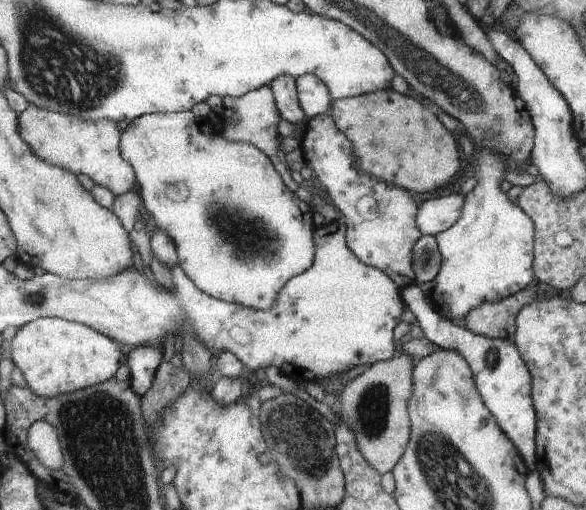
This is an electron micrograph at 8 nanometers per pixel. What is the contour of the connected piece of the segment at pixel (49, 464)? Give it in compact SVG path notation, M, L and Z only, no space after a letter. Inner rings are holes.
M35 421L27 431L29 448L37 460L49 470L59 470L63 466L63 456L55 428L43 421Z

